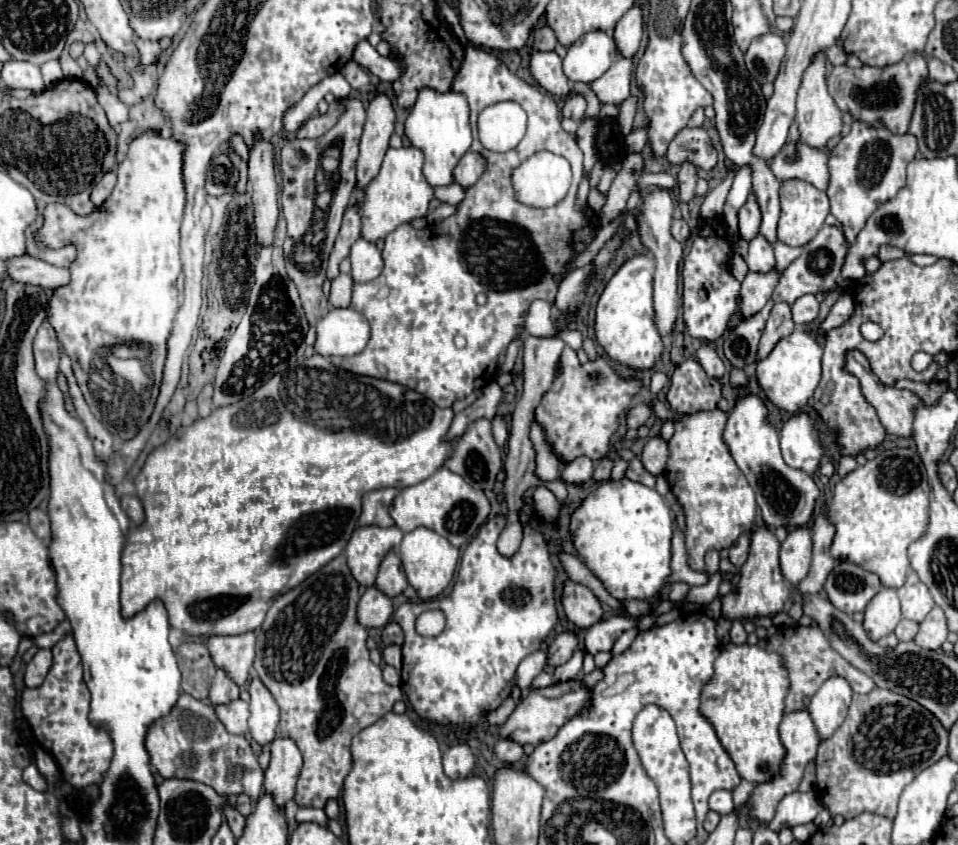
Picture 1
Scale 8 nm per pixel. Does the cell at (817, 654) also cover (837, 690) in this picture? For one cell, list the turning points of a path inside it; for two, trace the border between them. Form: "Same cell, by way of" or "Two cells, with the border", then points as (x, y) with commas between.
Two cells, with the border (807, 710), (808, 701), (830, 677), (836, 676), (846, 680), (850, 684), (853, 694)

